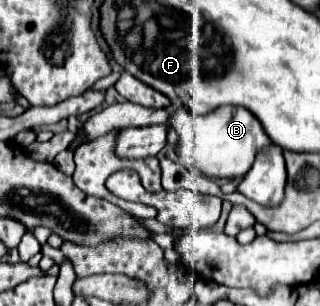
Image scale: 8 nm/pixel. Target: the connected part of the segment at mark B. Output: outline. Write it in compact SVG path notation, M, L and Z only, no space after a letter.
M220 106L204 116L194 116L196 166L208 178L242 178L252 168L258 152L262 152L270 144L272 140L266 136L260 120L242 106Z

